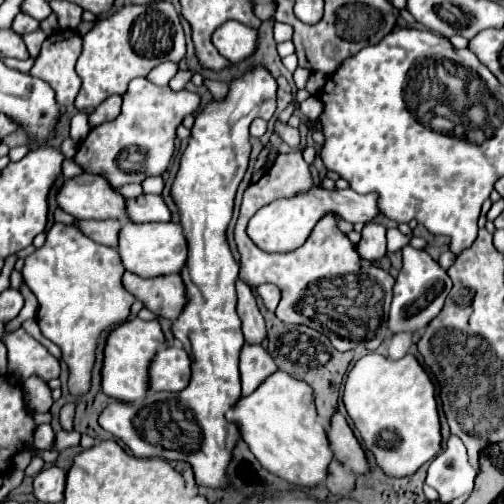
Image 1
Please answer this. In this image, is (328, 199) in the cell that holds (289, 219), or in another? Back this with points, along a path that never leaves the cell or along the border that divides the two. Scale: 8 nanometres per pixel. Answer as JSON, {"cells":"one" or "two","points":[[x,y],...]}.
{"cells":"one","points":[[294,222]]}

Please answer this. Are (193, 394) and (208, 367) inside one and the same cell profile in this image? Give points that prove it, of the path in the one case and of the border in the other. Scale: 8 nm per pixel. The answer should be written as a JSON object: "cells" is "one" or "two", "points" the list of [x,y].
{"cells":"one","points":[[204,388]]}

